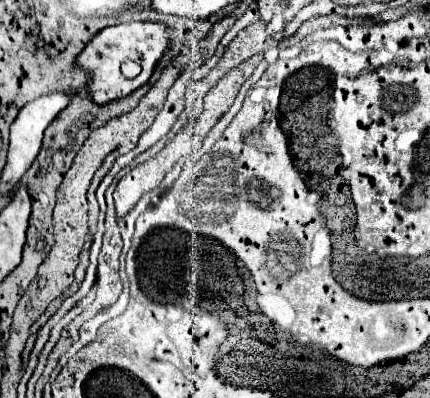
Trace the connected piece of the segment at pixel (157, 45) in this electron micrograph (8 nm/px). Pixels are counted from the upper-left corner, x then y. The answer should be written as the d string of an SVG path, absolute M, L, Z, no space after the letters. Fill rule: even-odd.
M153 21L119 23L119 25L111 25L103 31L99 31L77 57L77 65L81 65L91 77L89 91L93 95L93 101L109 103L109 101L121 99L121 97L133 93L135 89L139 89L141 85L145 85L153 73L153 67L169 51L171 45L173 45L173 27L169 27L165 23L153 23ZM127 59L141 65L141 73L133 79L127 79L121 73L121 63Z

